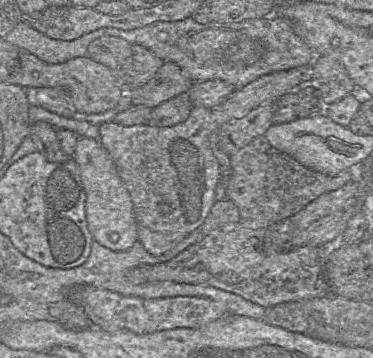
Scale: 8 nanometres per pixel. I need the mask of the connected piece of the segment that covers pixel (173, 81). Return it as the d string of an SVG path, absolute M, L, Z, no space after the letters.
M167 61L164 62L164 64L156 72L154 77L151 80L149 80L146 84L137 87L135 89L124 89L124 90L129 90L129 95L131 95L132 105L144 105L153 109L165 101L168 101L180 94L187 93L192 84L193 82L185 76L181 68L176 63Z

